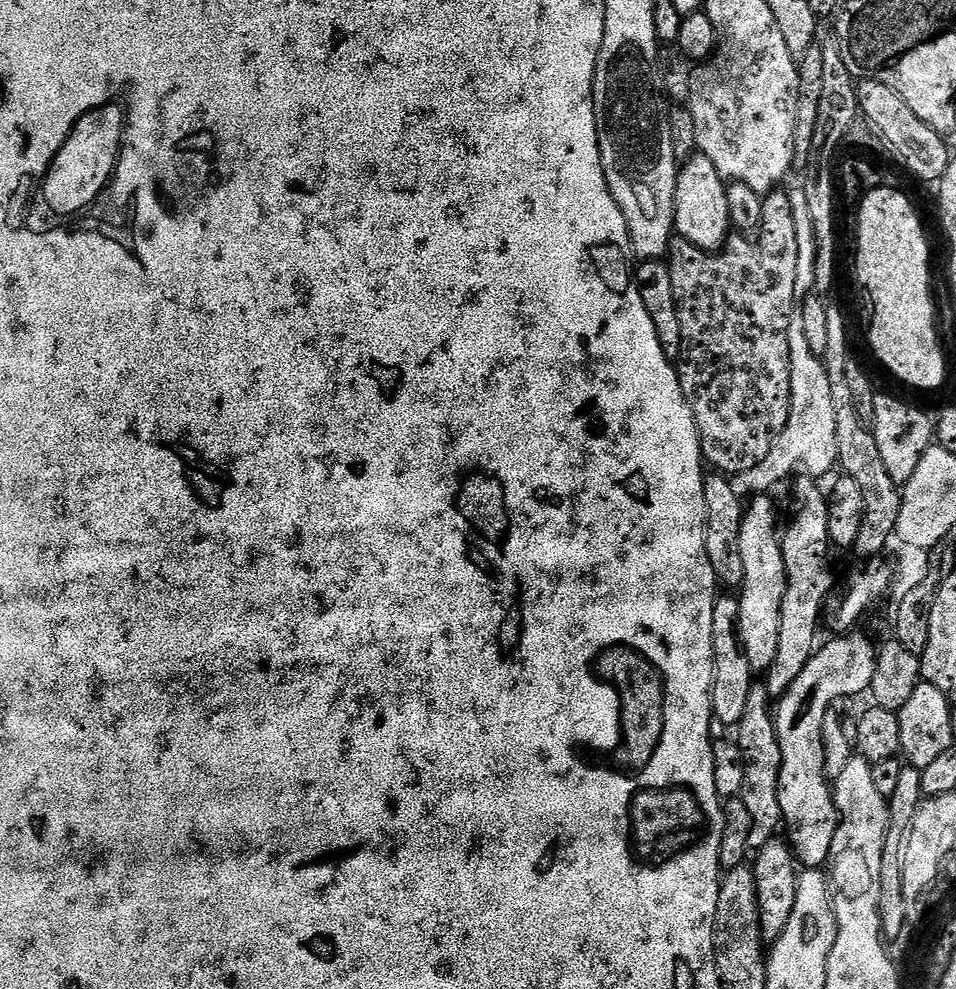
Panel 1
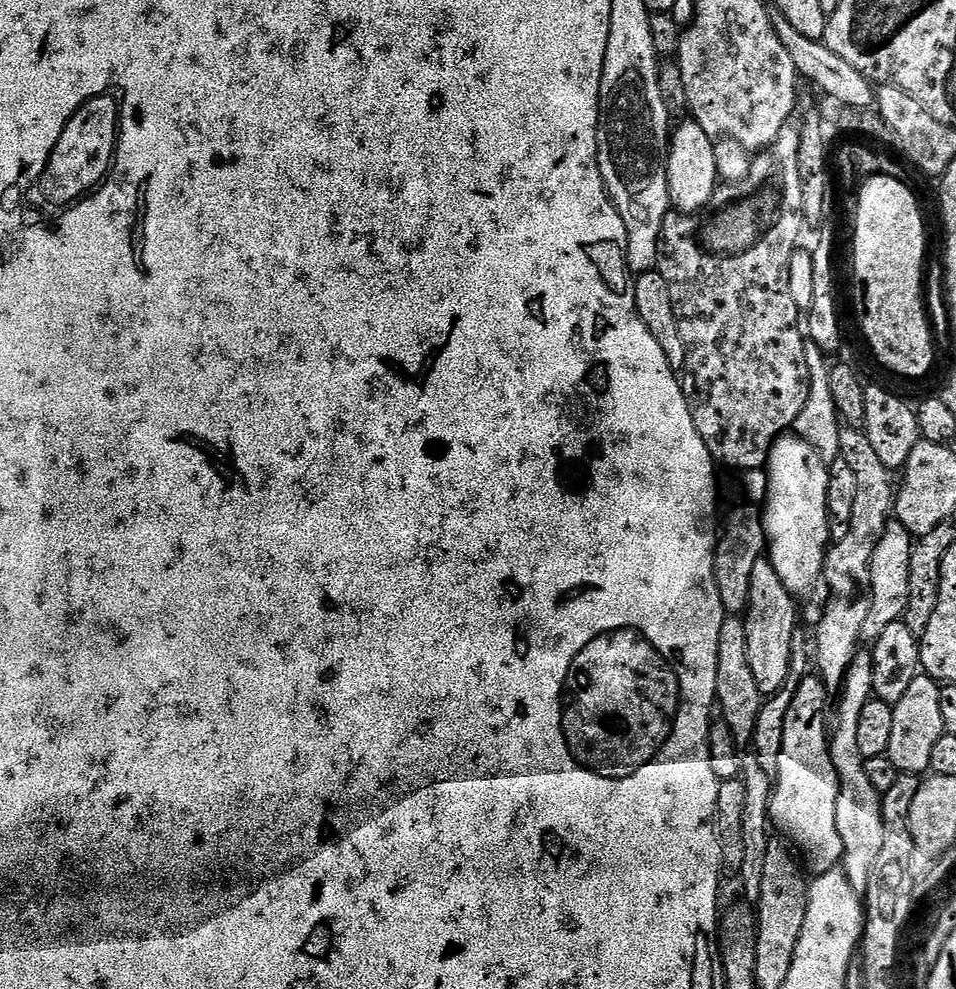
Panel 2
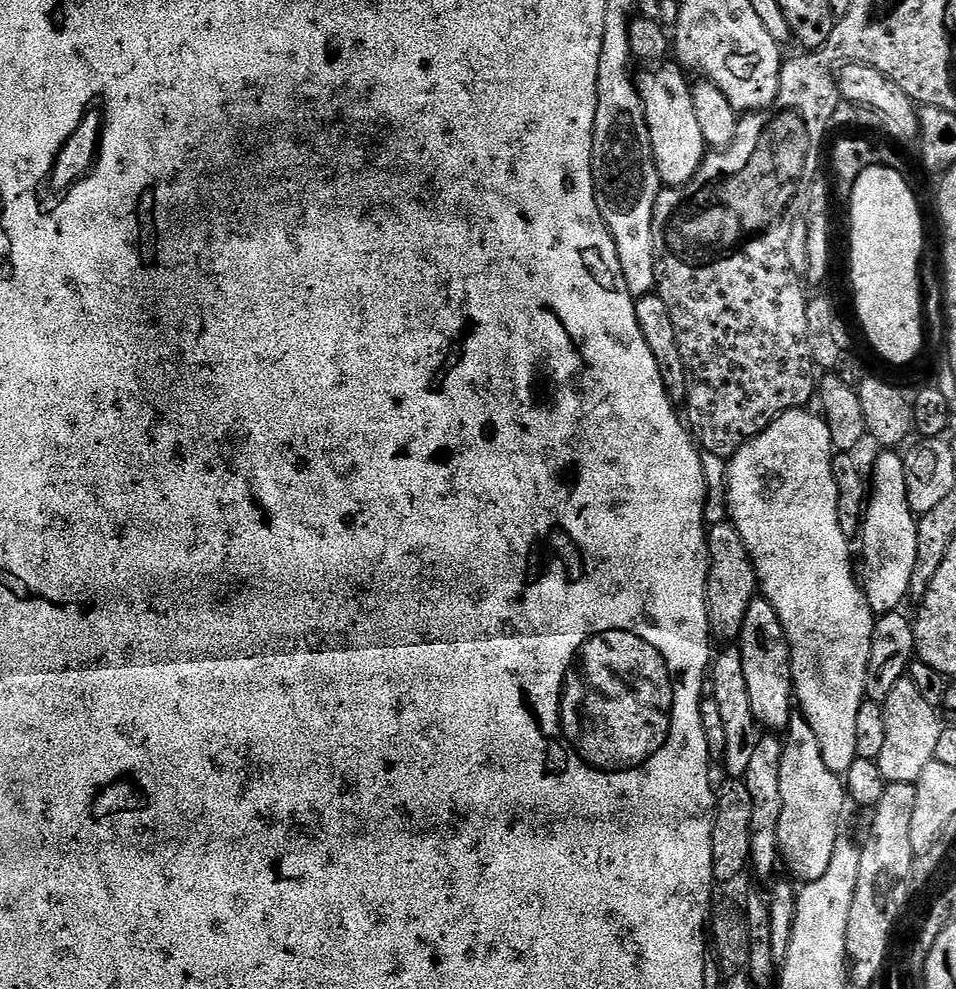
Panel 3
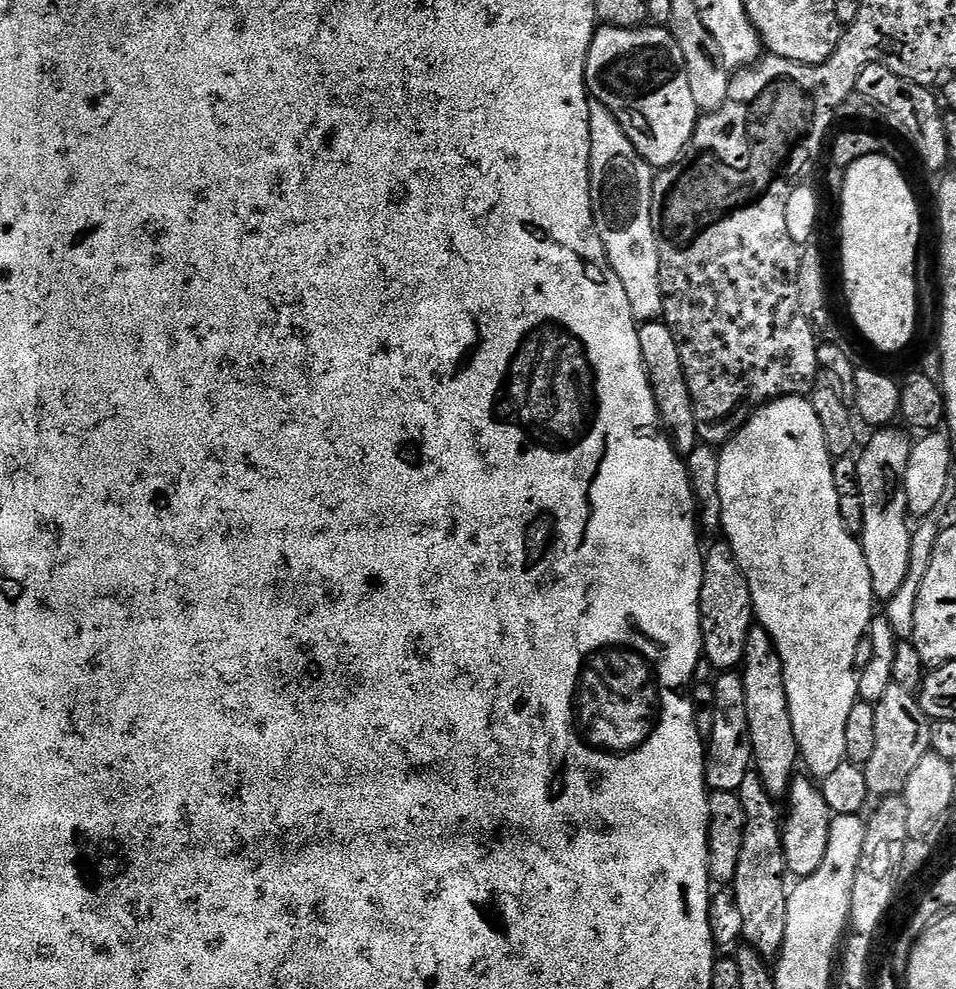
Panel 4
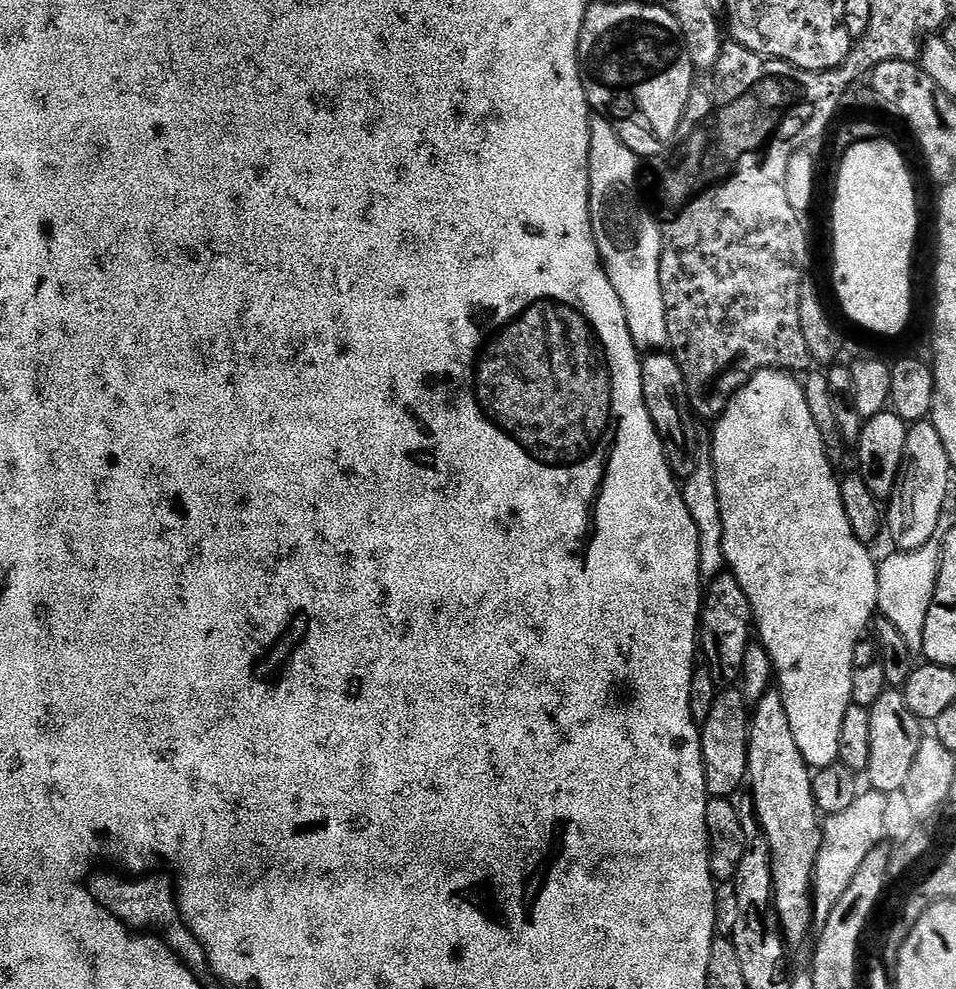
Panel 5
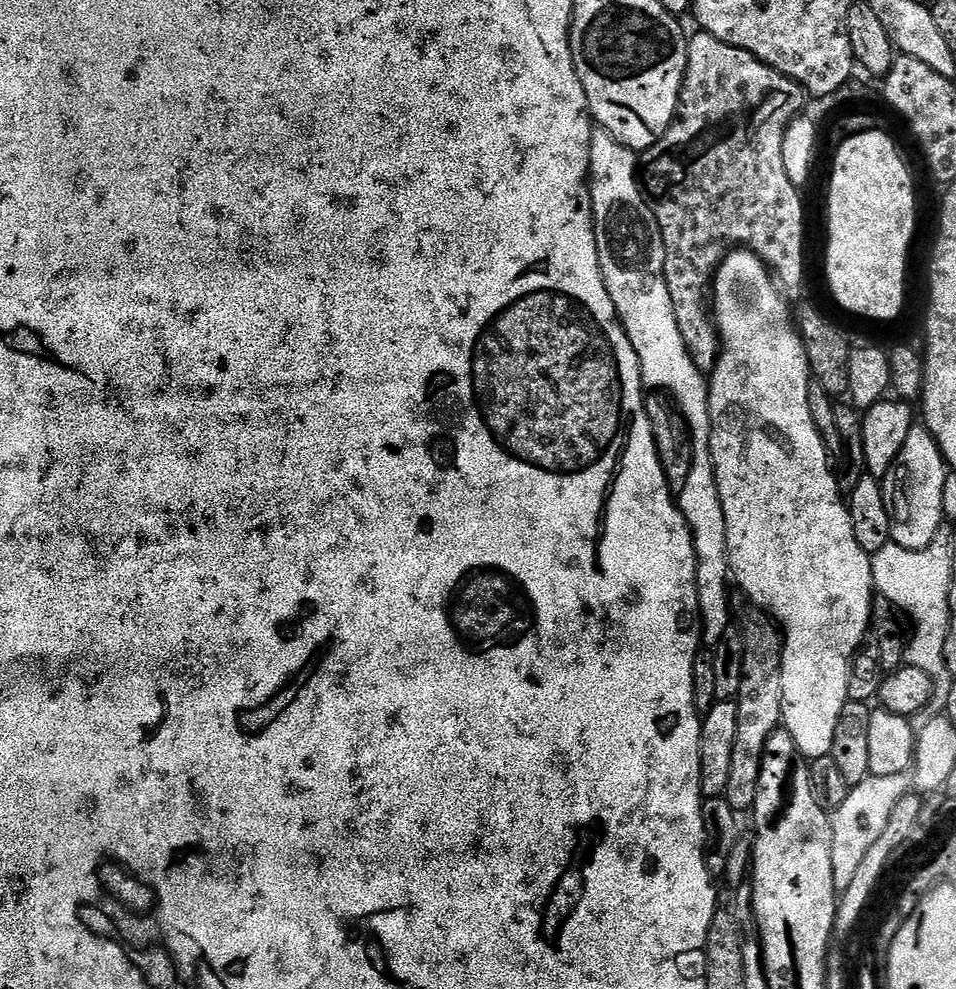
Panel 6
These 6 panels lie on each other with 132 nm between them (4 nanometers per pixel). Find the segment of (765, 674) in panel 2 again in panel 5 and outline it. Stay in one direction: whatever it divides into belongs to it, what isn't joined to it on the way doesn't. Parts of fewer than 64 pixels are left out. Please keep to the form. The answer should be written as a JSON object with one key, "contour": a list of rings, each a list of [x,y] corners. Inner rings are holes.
{"contour":[[[769,690],[762,697],[750,712],[750,727],[748,729],[748,779],[747,783],[752,784],[752,793],[750,799],[756,806],[756,817],[760,820],[762,835],[768,840],[768,849],[772,851],[772,894],[776,906],[776,917],[780,920],[780,930],[784,934],[785,941],[789,945],[800,944],[808,936],[812,924],[814,928],[814,909],[812,906],[812,873],[816,870],[816,855],[820,852],[820,834],[822,831],[822,816],[814,802],[812,793],[813,773],[808,767],[808,763],[802,758],[802,750],[798,750],[798,742],[794,742],[794,733],[790,730],[790,718],[786,718],[786,706],[782,702],[779,691]]]}

